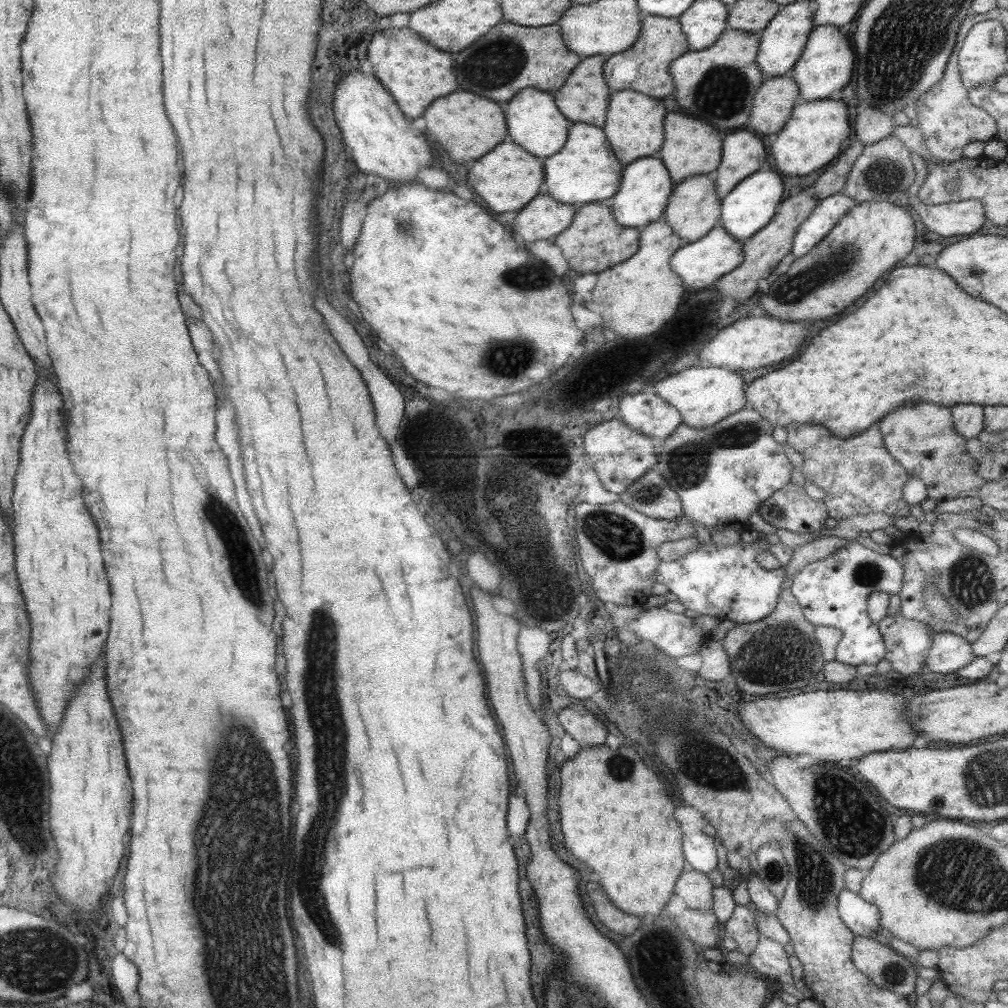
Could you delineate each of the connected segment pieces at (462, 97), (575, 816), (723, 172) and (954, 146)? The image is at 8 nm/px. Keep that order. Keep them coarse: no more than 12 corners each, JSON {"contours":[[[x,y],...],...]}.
{"contours":[[[458,90],[424,112],[430,134],[460,164],[508,136],[494,100]],[[631,746],[564,758],[566,848],[628,914],[686,862],[666,784]],[[748,130],[728,134],[713,175],[719,197],[760,170],[764,142]],[[983,17],[958,29],[942,80],[915,104],[915,123],[942,164],[975,140],[997,122],[972,105],[959,70],[961,46]]]}

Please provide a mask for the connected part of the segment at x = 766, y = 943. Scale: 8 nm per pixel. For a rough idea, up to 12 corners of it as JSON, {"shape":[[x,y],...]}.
{"shape":[[763,934],[747,966],[771,980],[791,972],[784,945]]}

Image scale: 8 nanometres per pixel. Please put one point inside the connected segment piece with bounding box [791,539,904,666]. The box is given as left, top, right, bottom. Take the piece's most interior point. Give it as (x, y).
(834, 592)

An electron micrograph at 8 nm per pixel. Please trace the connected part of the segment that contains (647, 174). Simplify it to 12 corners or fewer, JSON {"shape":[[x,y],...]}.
{"shape":[[656,156],[626,166],[609,201],[618,224],[643,228],[675,182]]}

